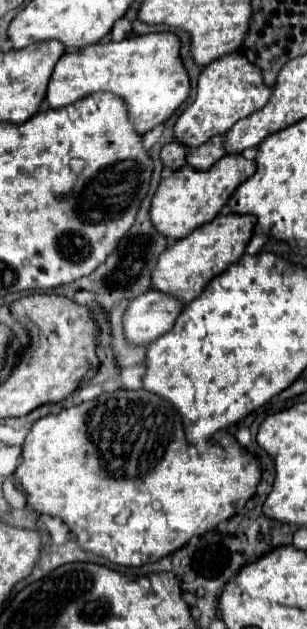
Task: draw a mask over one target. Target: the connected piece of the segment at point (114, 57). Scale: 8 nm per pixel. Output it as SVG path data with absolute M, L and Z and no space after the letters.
M160 32L128 36L120 42L98 42L86 46L84 50L66 52L54 66L44 100L52 110L58 110L88 94L112 92L124 100L134 130L144 136L152 128L164 124L172 112L188 98L190 82L178 48L180 40L174 34Z

